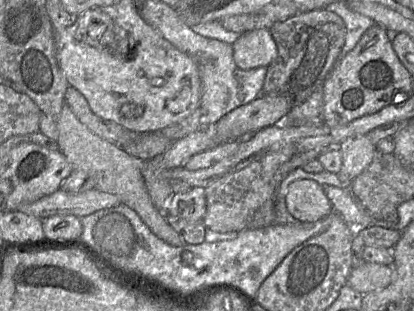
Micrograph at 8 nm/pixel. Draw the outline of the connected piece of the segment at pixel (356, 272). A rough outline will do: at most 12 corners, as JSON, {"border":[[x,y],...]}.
{"border":[[365,262],[346,285],[365,295],[387,287],[393,266]]}

